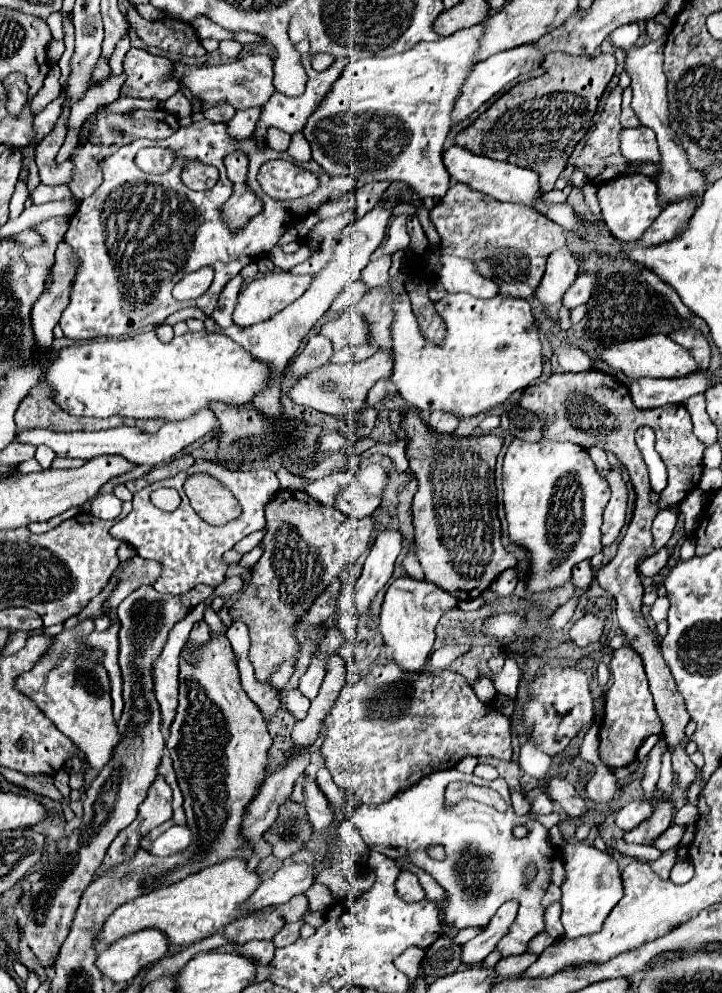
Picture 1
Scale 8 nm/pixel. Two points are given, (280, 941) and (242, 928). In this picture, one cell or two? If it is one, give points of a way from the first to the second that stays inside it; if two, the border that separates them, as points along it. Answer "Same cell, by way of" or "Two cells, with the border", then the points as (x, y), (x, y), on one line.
Two cells, with the border (272, 939), (286, 924), (297, 922), (298, 920), (304, 917)

